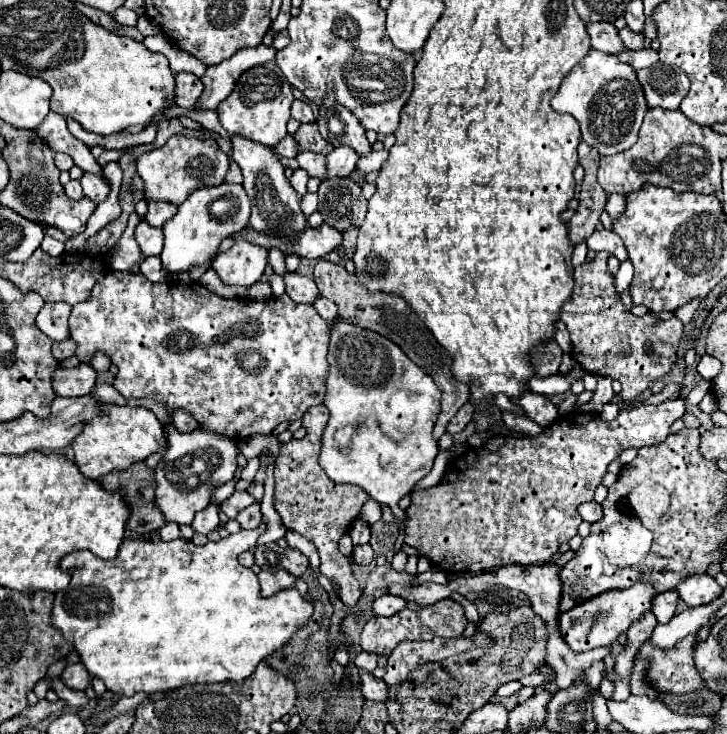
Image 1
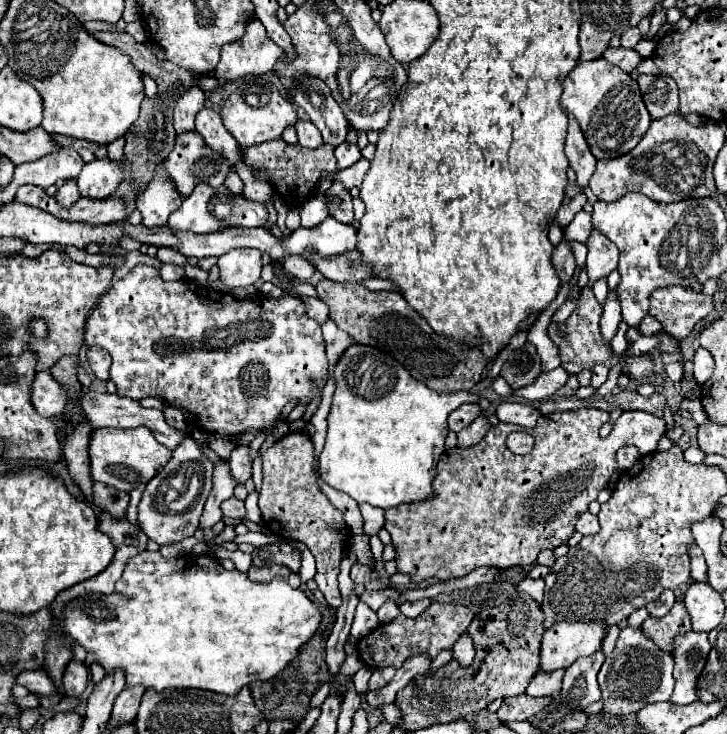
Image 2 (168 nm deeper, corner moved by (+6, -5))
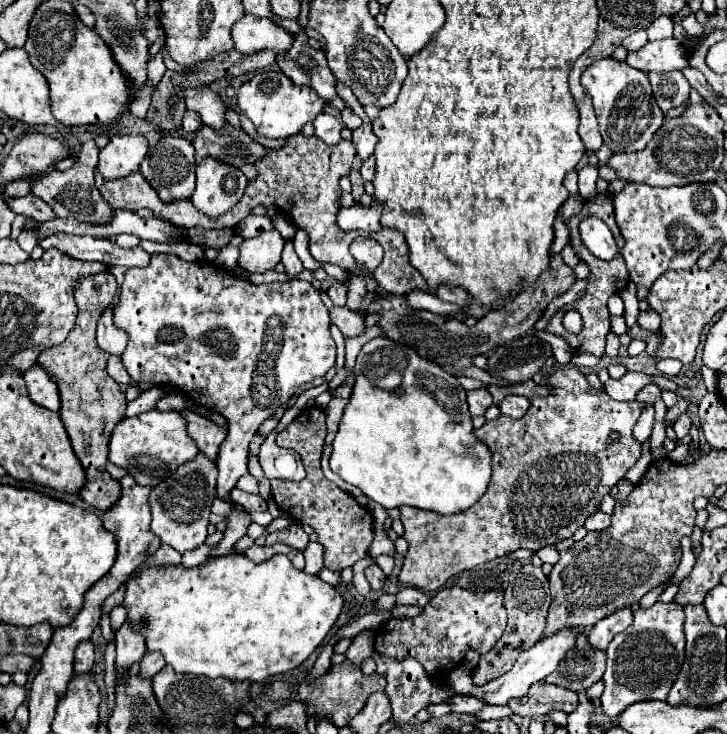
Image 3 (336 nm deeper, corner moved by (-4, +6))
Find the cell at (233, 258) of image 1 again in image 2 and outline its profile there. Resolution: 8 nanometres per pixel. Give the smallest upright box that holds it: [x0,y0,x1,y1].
[217,248,261,288]

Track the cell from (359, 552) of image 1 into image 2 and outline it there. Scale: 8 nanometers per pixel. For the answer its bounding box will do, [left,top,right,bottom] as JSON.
[351,562,371,584]

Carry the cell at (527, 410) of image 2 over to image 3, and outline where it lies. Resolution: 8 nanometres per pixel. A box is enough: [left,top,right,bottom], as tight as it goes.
[499,395,529,419]

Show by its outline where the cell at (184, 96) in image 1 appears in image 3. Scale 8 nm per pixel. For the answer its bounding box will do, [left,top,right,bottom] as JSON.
[183,109,201,133]

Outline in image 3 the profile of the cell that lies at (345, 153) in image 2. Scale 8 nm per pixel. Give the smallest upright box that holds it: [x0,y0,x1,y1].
[353,125,377,159]

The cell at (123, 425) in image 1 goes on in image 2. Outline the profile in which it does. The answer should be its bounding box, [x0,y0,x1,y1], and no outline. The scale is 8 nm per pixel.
[89,426,173,492]

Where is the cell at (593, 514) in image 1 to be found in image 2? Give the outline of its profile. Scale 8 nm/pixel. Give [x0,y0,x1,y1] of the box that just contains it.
[575,512,599,536]

